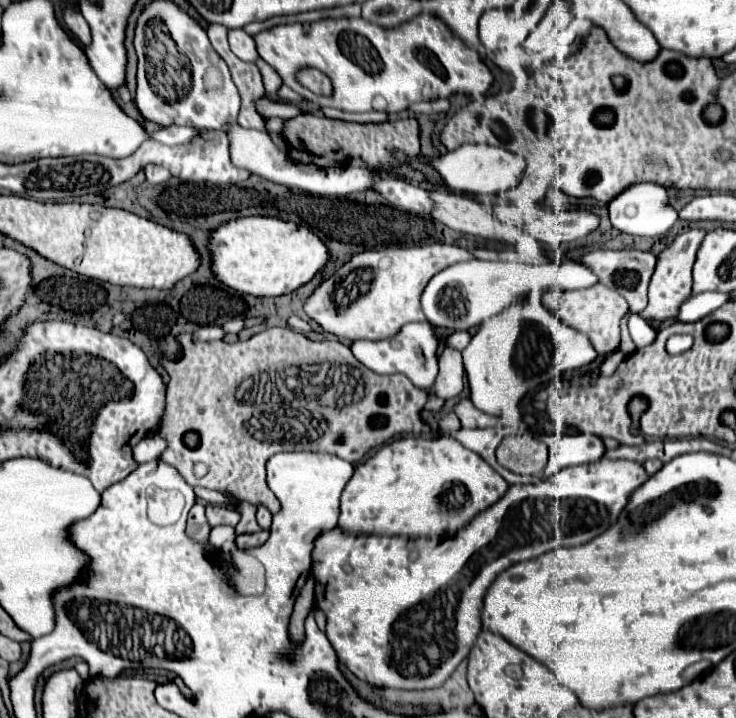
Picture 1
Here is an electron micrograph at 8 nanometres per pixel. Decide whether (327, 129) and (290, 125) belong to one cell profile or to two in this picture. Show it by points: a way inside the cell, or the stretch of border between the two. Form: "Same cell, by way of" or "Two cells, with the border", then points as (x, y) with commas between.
Same cell, by way of (311, 122)

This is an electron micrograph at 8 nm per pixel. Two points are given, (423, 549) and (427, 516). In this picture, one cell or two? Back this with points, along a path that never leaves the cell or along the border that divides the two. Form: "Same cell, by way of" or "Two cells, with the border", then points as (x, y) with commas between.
Two cells, with the border (409, 541), (419, 538), (442, 539), (455, 537), (463, 528), (469, 525), (473, 518), (476, 518), (481, 512), (496, 504), (504, 495)

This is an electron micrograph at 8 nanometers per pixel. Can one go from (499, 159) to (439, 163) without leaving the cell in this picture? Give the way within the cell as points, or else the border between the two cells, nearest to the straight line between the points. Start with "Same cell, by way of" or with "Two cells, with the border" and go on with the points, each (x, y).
Same cell, by way of (469, 155)

